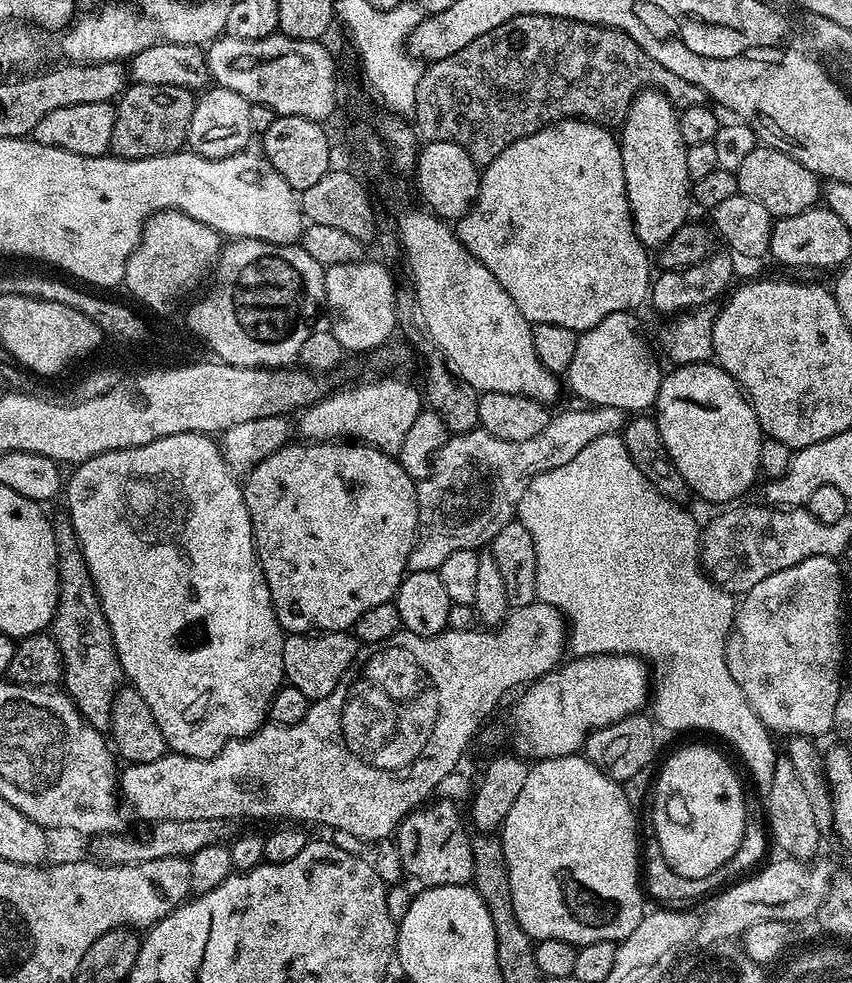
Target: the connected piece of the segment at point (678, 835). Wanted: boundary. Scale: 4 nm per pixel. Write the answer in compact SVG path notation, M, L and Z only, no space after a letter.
M692 744L689 748L678 749L661 766L652 812L656 815L654 835L658 838L658 846L662 846L666 862L670 862L672 869L682 874L682 878L706 878L706 874L714 874L722 862L730 862L730 858L734 858L734 850L738 850L742 842L746 822L746 795L731 762L722 753L704 744Z

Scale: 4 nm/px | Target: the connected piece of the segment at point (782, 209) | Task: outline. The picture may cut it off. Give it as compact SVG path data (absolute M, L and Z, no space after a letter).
M767 146L752 149L735 173L740 187L739 195L754 198L754 202L762 202L762 206L766 206L766 210L774 218L802 214L817 207L819 200L816 199L819 196L821 199L822 196L821 177L802 162L790 158L790 154L782 154Z

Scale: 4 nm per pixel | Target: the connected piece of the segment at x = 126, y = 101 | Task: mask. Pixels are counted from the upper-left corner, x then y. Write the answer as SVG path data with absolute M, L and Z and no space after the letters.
M129 83L119 93L114 104L116 117L110 145L111 155L121 160L141 160L181 151L188 139L188 127L196 101L197 97L191 88Z

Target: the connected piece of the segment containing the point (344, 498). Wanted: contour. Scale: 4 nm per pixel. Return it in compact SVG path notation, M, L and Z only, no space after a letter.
M289 442L243 477L242 487L246 510L252 523L252 537L256 543L256 557L260 560L260 569L264 571L266 586L270 590L272 605L280 627L288 634L308 634L313 630L320 632L348 632L373 606L382 606L387 600L395 601L396 592L400 588L408 572L408 559L412 547L416 545L420 530L420 507L416 501L417 481L400 465L399 459L387 452L369 448L359 442Z

